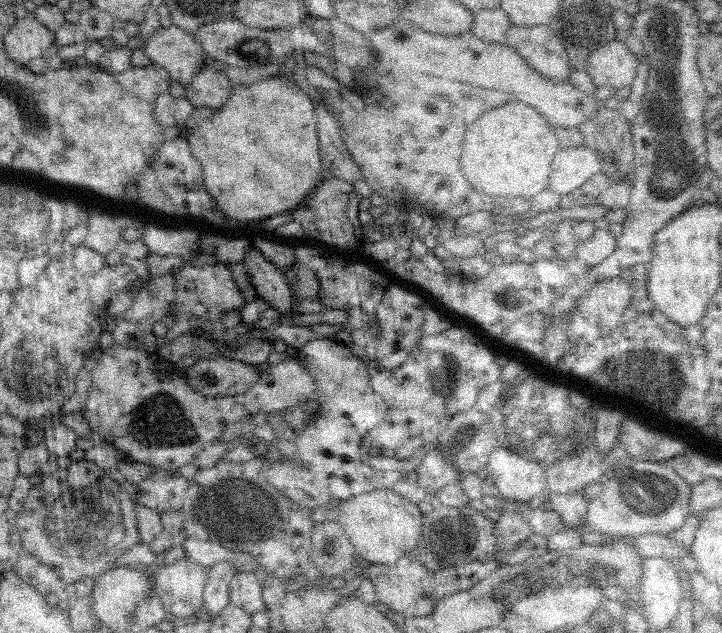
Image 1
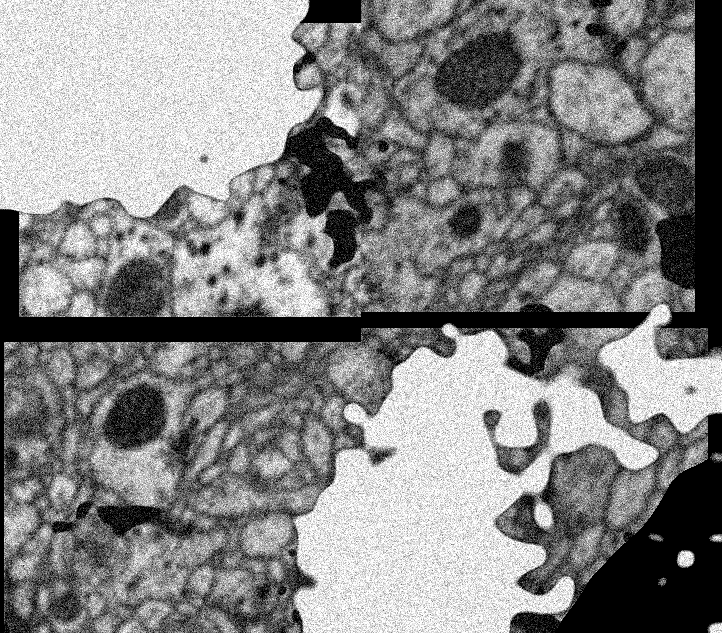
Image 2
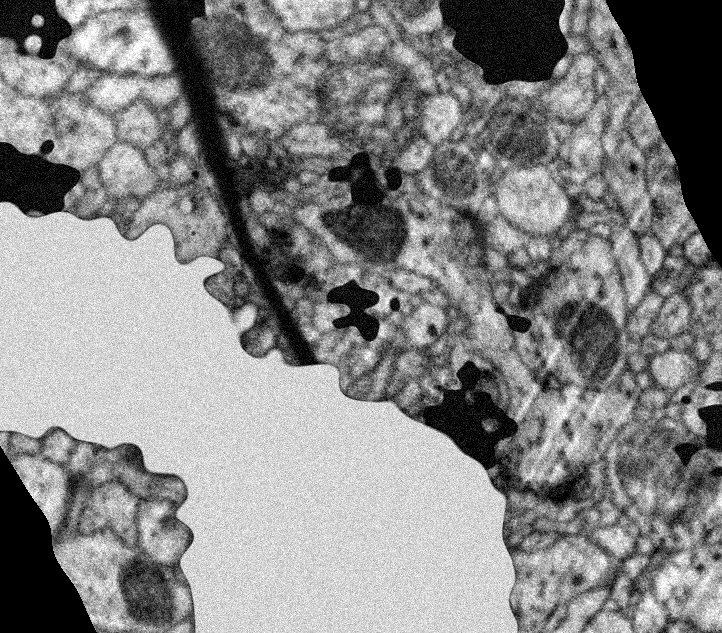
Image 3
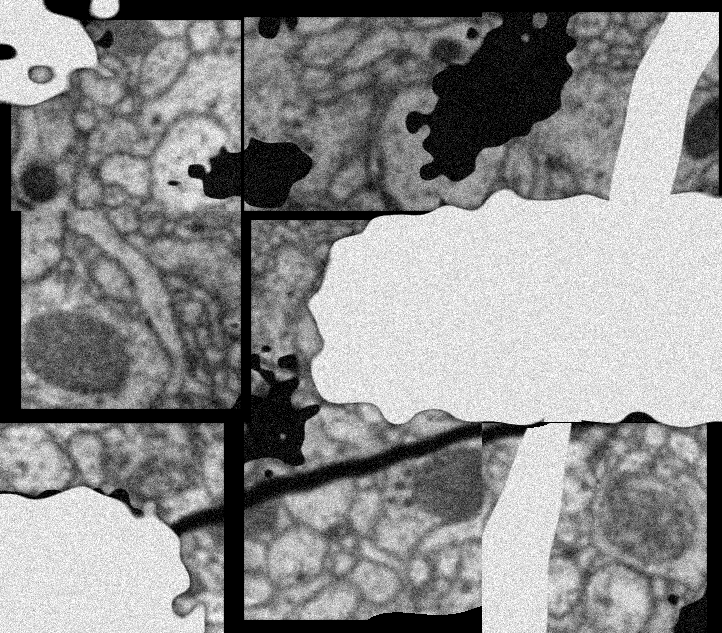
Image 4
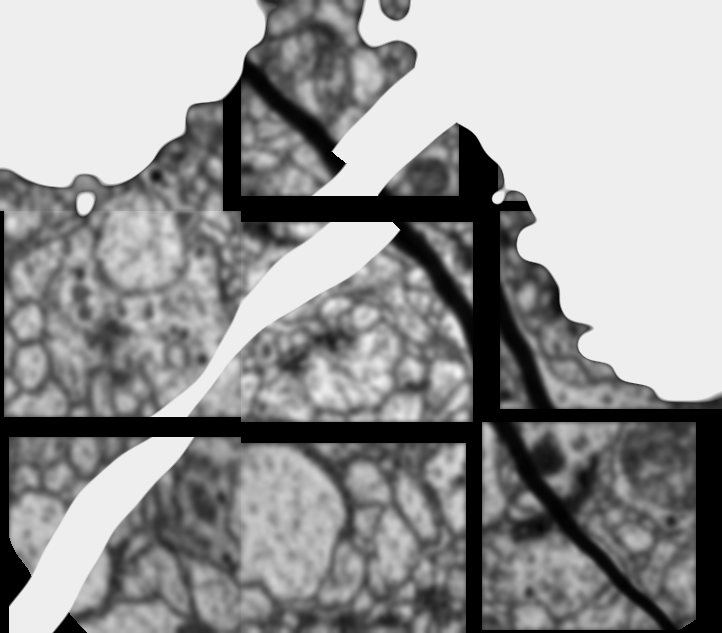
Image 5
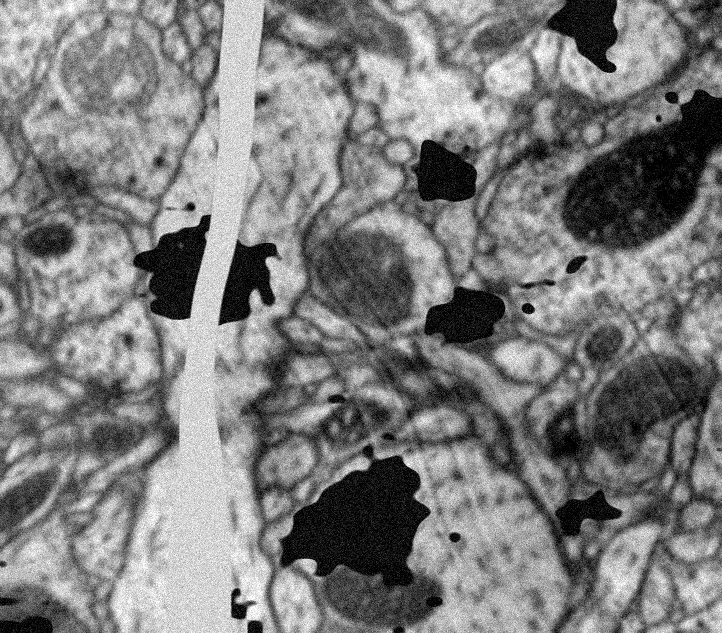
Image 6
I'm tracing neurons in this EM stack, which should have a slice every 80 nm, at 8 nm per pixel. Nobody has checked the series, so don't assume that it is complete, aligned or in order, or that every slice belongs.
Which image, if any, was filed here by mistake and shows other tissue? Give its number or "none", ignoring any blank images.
6

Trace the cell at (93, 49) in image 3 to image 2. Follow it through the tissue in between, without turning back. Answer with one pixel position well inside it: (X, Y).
(600, 104)

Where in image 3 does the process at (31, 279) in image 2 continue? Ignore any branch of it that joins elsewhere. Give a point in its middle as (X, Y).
(671, 369)

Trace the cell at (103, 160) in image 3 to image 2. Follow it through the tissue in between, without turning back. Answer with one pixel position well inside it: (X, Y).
(595, 258)

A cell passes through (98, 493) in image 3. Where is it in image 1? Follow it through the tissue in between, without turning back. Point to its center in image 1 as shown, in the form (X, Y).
(284, 5)

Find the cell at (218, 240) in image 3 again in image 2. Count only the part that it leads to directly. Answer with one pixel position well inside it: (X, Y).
(590, 337)

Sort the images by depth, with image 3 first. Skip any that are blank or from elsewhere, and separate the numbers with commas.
3, 5, 4, 1, 2

